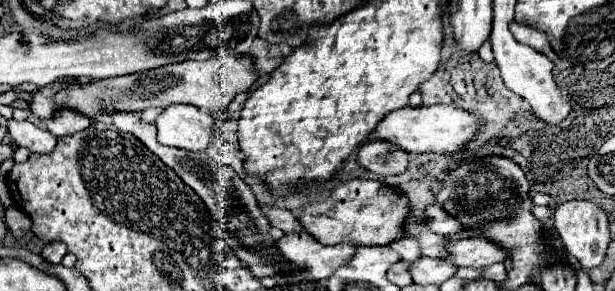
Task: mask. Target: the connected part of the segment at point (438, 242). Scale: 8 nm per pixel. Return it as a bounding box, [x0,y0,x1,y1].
[418,231,448,259]

